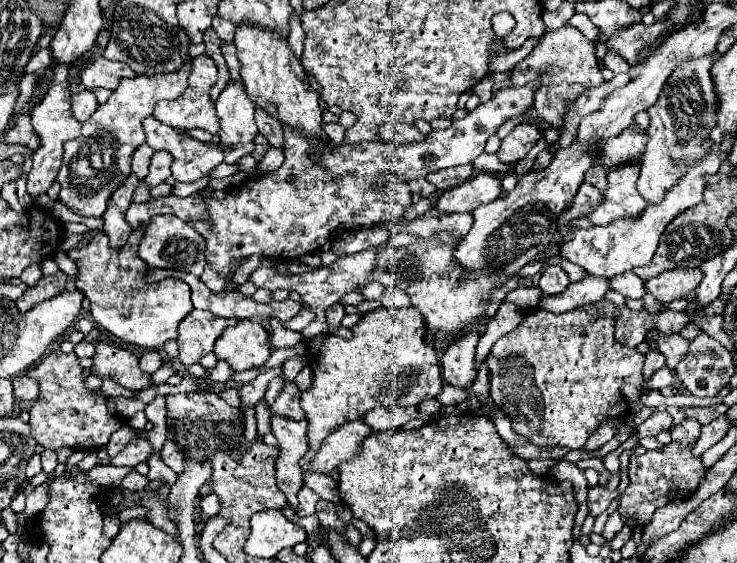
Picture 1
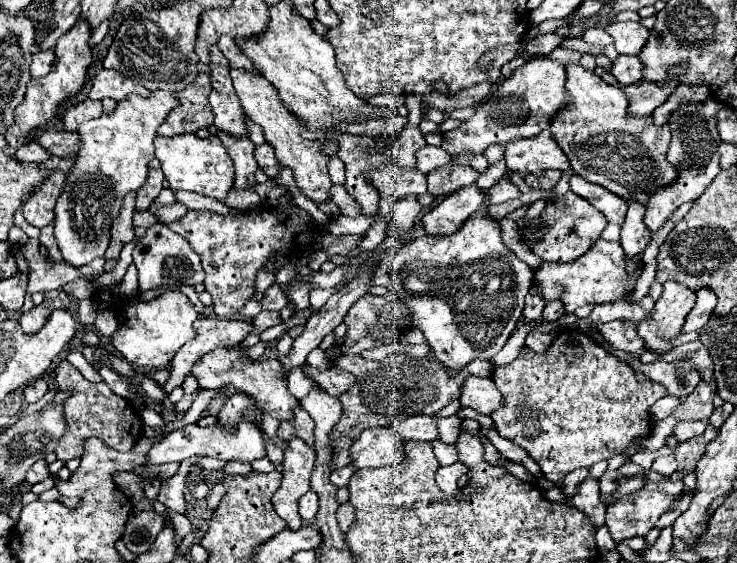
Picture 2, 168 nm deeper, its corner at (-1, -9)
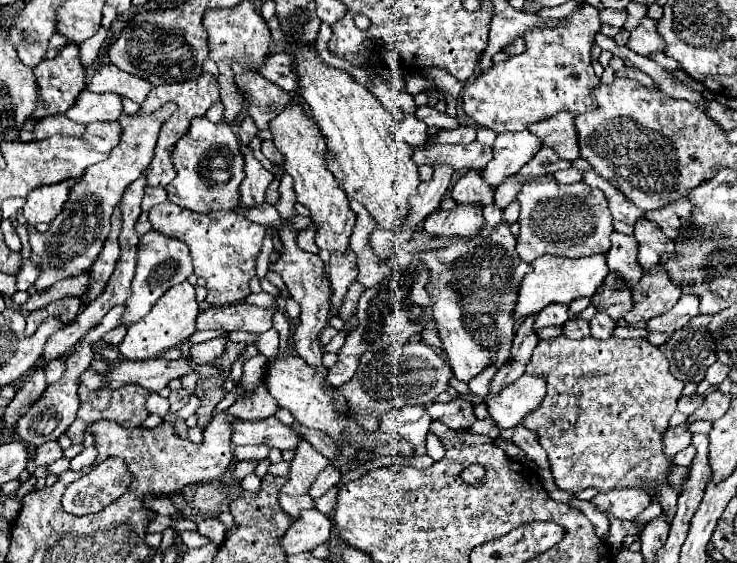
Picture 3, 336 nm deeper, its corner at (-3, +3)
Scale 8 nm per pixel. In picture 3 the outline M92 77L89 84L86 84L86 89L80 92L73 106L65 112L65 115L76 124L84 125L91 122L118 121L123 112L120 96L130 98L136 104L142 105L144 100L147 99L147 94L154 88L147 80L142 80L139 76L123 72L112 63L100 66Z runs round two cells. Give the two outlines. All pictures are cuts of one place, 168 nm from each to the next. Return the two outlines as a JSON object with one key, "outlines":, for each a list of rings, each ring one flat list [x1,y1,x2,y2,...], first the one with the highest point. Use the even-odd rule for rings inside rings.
{"outlines":[[[112,63,100,66,92,77,86,84,87,90,95,93,113,92,130,98,138,105,144,104,147,94,154,88,147,80,123,72]],[[83,89,65,115,76,124,118,121,123,112,120,95,113,92,95,93]]]}

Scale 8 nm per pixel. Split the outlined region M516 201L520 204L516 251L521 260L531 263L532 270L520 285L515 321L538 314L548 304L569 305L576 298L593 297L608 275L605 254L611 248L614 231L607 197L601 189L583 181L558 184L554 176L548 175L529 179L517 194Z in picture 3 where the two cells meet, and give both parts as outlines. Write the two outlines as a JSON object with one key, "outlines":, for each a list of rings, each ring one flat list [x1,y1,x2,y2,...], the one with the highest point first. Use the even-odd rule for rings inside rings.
{"outlines":[[[552,175,541,176,523,184,516,201,520,204,516,251,521,260,531,263,547,254,579,258,609,252,614,227,607,197,600,188,588,186,583,181,558,184]],[[604,253,571,258,553,256,550,254,539,256,531,262,532,270,524,276,517,296,514,318,516,322,538,314,548,304,569,305,576,298,582,296,593,297,602,288,608,275,606,255]]]}

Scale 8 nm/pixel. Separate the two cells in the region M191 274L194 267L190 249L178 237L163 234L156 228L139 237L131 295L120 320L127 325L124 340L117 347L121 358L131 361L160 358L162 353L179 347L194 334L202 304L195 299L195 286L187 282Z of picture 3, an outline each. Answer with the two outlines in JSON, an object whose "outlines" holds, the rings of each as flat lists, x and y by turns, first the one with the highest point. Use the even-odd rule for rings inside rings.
{"outlines":[[[151,228,149,232,143,233,138,242,136,271,131,283,131,295,124,305,125,313,120,320,121,323,129,325,141,320,169,288,187,281,191,274,194,274,194,267,187,244,178,237,159,232,159,229,156,228]],[[184,281,169,288,147,313,133,324,127,325,126,335,122,340,118,352,121,358,131,361,152,360,160,358,170,348,179,347,189,337,194,334,196,328,196,318,201,311,202,304,195,299,195,286]]]}

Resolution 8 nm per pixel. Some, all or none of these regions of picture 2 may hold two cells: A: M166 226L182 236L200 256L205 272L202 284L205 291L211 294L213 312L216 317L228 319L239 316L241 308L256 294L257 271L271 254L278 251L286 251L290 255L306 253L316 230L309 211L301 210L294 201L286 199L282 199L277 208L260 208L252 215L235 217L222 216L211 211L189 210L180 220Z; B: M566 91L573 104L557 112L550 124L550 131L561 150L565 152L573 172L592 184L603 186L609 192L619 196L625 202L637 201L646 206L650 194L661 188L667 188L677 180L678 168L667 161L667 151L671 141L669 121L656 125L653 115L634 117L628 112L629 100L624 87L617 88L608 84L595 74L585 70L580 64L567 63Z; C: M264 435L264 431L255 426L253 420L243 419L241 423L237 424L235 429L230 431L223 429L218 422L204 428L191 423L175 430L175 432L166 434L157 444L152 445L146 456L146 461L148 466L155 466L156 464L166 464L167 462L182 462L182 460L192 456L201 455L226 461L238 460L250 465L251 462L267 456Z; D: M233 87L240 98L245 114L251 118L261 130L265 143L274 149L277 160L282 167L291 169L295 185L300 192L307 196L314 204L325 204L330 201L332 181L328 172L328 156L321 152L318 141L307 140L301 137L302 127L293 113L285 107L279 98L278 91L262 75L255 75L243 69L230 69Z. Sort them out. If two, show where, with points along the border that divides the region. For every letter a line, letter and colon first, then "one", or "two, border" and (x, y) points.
A: one
B: one
C: one
D: one

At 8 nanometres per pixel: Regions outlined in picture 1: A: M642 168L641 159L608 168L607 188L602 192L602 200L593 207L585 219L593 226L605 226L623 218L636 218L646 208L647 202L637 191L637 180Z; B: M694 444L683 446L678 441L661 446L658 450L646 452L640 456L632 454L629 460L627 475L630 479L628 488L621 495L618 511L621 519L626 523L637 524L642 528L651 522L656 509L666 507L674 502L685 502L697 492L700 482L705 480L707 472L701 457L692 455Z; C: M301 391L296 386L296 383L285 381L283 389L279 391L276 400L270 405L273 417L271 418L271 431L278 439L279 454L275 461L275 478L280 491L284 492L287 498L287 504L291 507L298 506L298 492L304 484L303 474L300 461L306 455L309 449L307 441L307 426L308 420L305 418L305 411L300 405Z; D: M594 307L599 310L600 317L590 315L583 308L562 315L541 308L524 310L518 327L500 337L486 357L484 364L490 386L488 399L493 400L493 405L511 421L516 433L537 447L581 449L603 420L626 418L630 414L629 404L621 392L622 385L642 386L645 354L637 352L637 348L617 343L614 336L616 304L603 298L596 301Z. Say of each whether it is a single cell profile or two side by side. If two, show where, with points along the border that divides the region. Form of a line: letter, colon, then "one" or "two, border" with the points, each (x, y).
A: one
B: one
C: two, border (273, 416), (277, 414), (294, 419), (304, 418)
D: one

